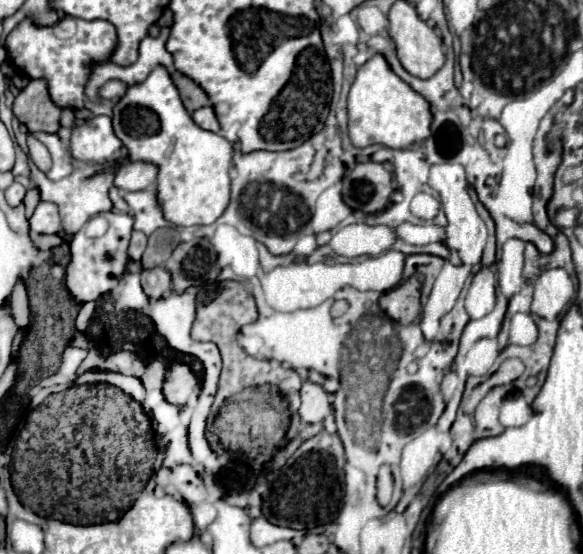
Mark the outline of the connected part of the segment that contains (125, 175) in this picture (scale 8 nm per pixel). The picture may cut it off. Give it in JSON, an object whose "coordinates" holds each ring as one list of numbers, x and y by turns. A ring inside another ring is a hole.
{"coordinates":[[140,162,124,164,114,178,114,186,120,188,122,192,140,192,154,186,154,182,156,182,156,166]]}

